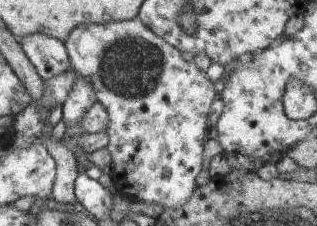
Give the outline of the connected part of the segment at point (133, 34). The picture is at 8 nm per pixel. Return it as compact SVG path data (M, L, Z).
M137 16L127 21L75 26L65 45L72 70L82 75L95 90L95 97L109 116L104 132L108 135L107 149L113 167L111 176L118 193L123 197L156 202L166 210L180 208L194 192L196 176L204 162L204 144L214 95L214 85L193 61L182 58L182 52L168 41L156 36Z

